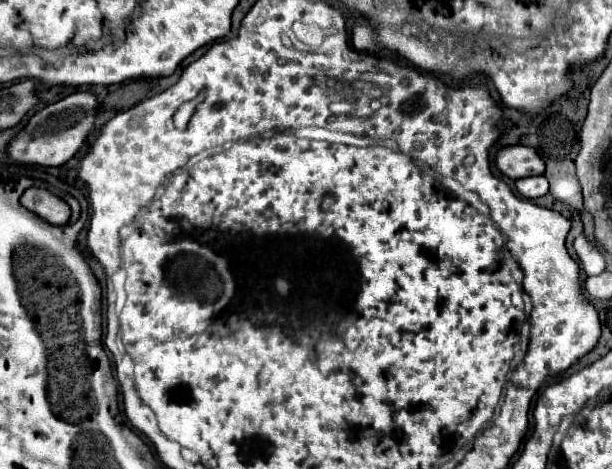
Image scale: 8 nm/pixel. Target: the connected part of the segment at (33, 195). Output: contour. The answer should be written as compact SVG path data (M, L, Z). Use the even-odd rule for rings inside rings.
M29 187L21 197L21 205L51 225L65 225L71 217L71 207L61 197L41 187Z

